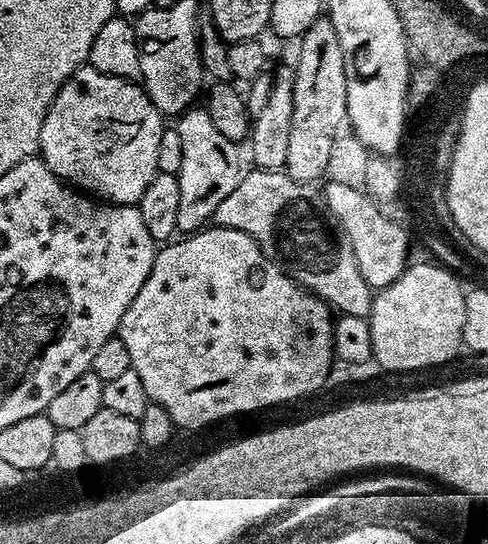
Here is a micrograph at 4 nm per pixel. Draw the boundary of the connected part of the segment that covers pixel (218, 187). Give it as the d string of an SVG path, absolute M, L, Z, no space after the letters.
M193 106L180 113L174 127L178 130L178 138L182 138L182 166L176 176L180 187L176 226L181 233L191 234L203 229L215 217L222 198L238 186L242 175L241 149L214 127L204 106Z

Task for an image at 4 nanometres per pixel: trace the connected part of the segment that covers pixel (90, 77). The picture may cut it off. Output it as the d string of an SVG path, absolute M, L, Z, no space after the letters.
M82 66L61 86L58 94L52 100L52 104L48 107L48 113L42 122L38 152L44 161L44 165L59 180L63 180L65 184L79 190L81 193L87 194L92 198L99 198L101 201L109 204L135 205L142 198L146 186L150 186L150 182L156 177L158 171L158 142L162 142L162 134L164 133L165 127L165 117L154 106L154 102L150 102L147 92L144 91L139 83L131 80L123 80L122 78L114 78L110 74L102 74L97 68L91 66Z

